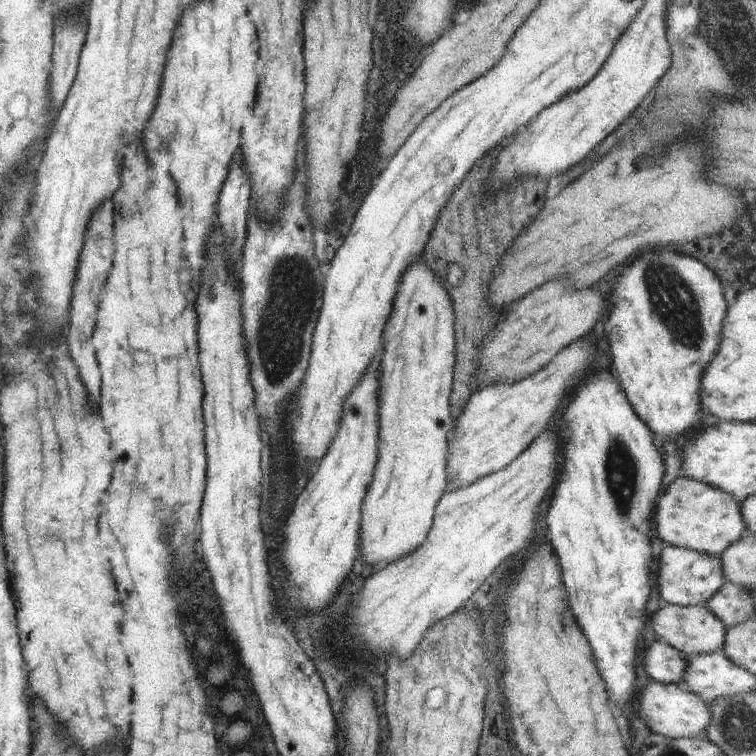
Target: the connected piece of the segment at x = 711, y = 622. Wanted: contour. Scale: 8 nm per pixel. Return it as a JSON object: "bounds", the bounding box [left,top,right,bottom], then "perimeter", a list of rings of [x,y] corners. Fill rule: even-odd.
{"bounds":[650,603,728,656],"perimeter":[[[668,603],[653,614],[650,621],[660,642],[670,644],[686,656],[713,654],[723,650],[726,641],[728,629],[707,608],[706,604],[684,607]]]}

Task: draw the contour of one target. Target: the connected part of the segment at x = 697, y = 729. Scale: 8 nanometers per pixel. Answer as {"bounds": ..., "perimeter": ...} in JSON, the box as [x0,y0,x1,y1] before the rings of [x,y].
{"bounds":[638,682,712,739],"perimeter":[[[652,682],[642,688],[641,696],[638,697],[638,706],[640,706],[640,716],[646,720],[650,730],[668,739],[704,737],[704,732],[712,721],[709,706],[683,684]]]}

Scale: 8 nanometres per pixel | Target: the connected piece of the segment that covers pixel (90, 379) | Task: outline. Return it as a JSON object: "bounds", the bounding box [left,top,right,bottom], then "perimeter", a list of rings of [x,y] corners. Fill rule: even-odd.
{"bounds":[66,200,114,404],"perimeter":[[[106,200],[94,212],[94,216],[88,224],[88,230],[86,230],[86,240],[84,240],[84,248],[82,248],[82,254],[80,254],[76,282],[74,282],[74,298],[72,298],[72,308],[70,308],[70,326],[68,326],[68,340],[66,340],[68,342],[68,354],[78,368],[78,374],[82,378],[82,384],[88,392],[90,402],[94,402],[94,404],[98,404],[98,400],[100,400],[100,370],[98,370],[94,348],[90,344],[90,336],[92,336],[92,330],[94,330],[94,324],[96,324],[96,312],[98,312],[98,304],[102,300],[104,284],[106,284],[108,272],[112,268],[112,256],[114,256],[112,202]]]}

